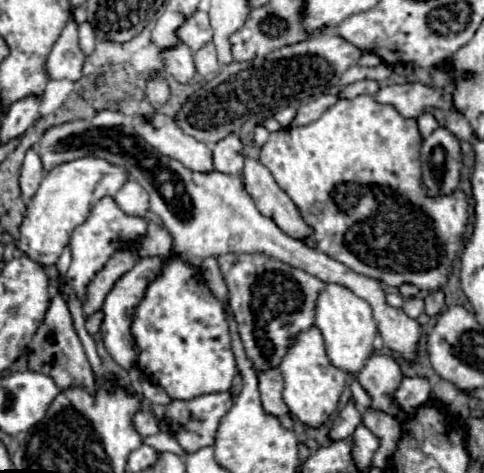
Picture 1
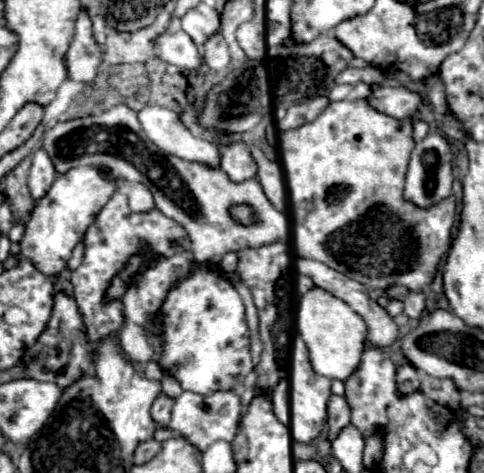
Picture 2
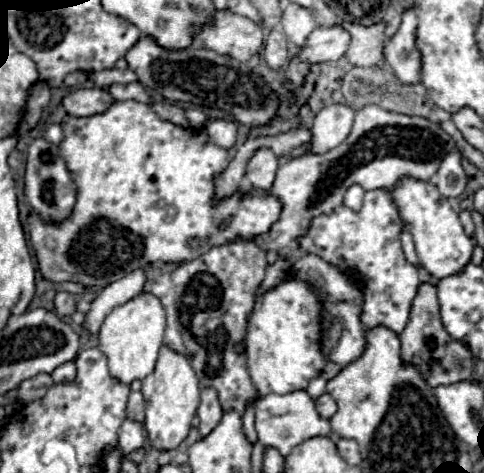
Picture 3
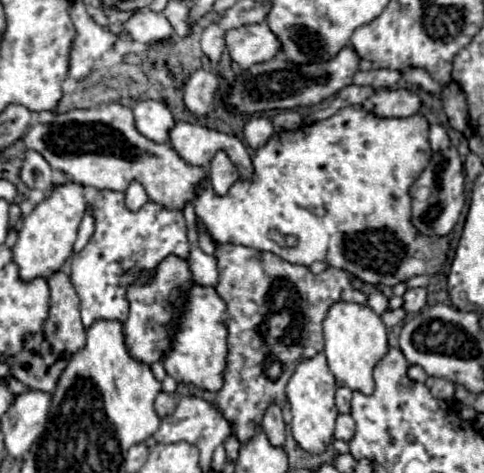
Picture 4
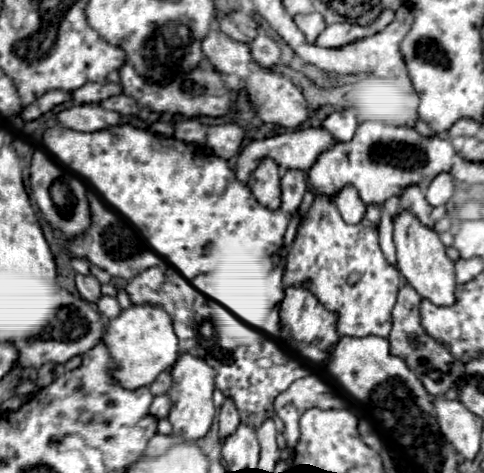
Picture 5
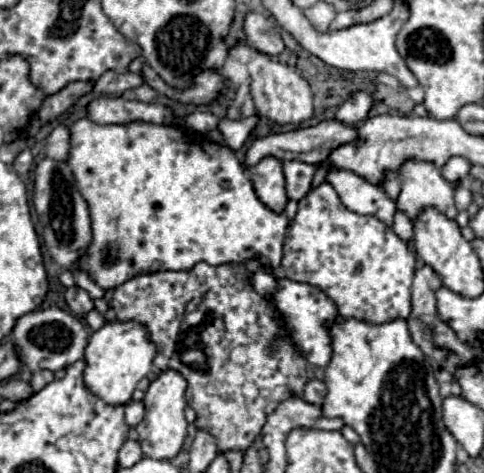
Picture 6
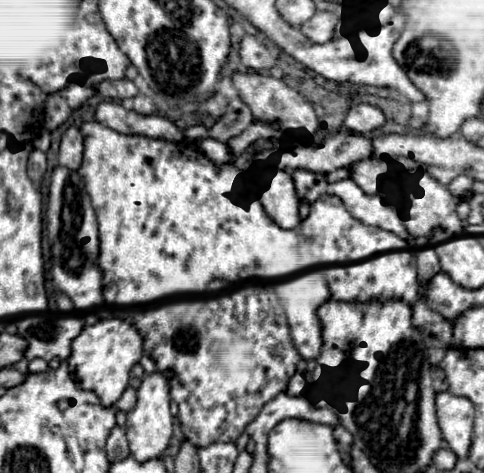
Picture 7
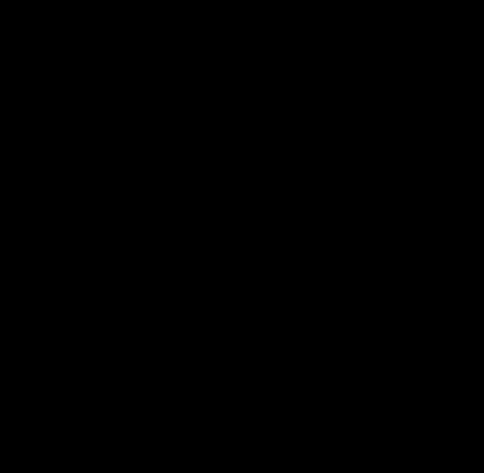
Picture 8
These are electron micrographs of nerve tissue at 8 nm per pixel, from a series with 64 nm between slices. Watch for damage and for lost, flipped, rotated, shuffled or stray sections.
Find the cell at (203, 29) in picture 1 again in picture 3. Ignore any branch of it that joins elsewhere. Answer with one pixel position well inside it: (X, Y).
(296, 23)

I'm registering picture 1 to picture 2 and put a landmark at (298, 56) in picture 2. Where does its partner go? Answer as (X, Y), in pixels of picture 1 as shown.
(302, 57)

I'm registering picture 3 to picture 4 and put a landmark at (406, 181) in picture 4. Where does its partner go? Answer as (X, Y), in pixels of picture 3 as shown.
(82, 177)

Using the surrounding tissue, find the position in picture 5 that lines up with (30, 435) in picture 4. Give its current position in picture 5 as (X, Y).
(455, 434)

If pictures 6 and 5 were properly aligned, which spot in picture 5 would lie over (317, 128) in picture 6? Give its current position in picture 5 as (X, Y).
(315, 134)

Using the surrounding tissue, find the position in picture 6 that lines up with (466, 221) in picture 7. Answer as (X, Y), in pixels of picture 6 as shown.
(462, 209)

